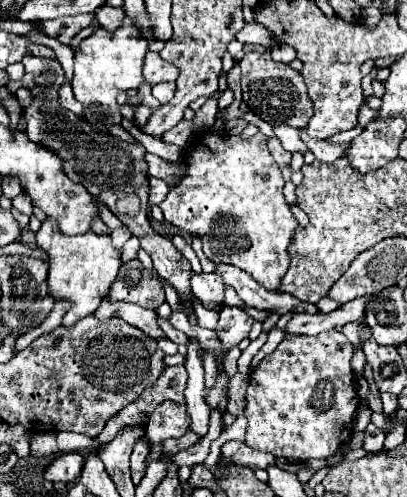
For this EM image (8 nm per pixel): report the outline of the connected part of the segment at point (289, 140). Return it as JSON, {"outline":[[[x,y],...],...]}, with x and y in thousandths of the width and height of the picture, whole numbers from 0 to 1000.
{"outline":[[[693,249],[693,254],[678,254],[673,266],[678,266],[678,274],[683,274],[688,286],[693,286],[693,294],[698,294],[708,306],[742,306],[742,310],[757,306],[757,294],[752,294],[747,282],[737,278],[737,266],[742,266],[737,258],[717,258],[717,254]]]}

